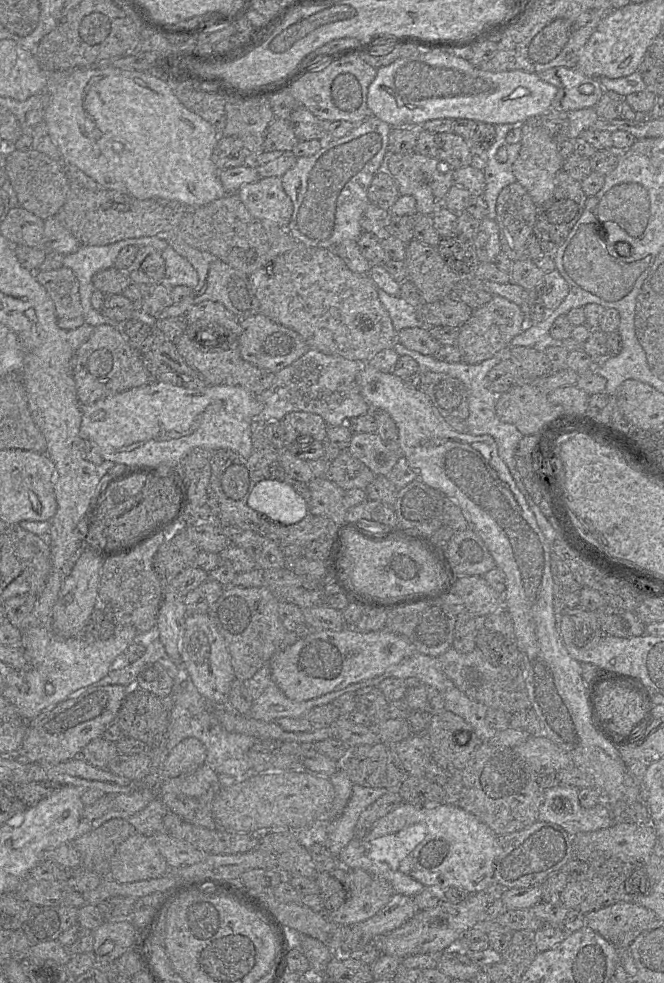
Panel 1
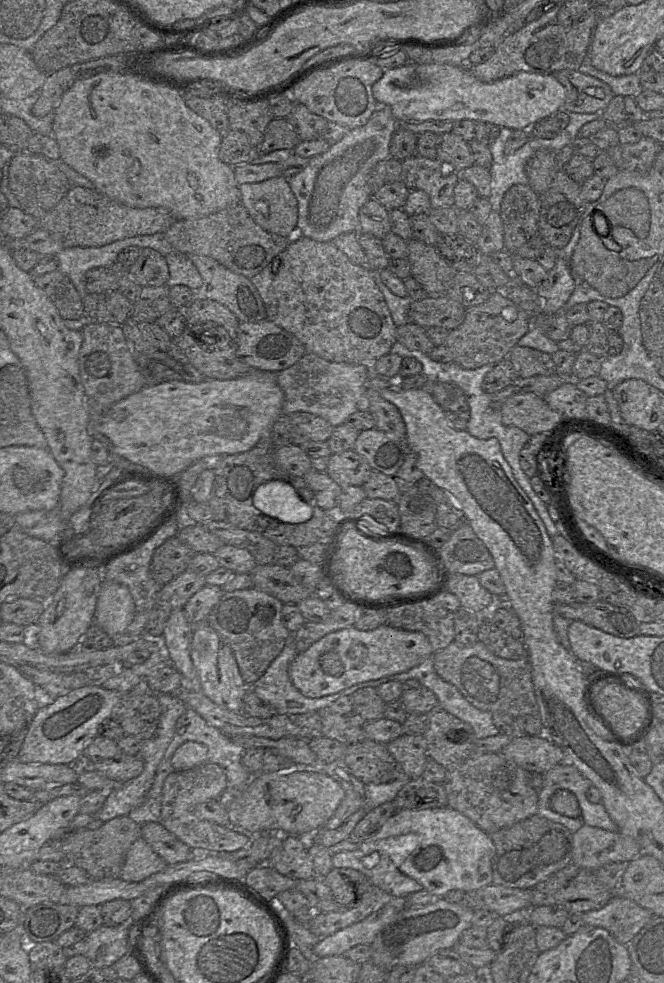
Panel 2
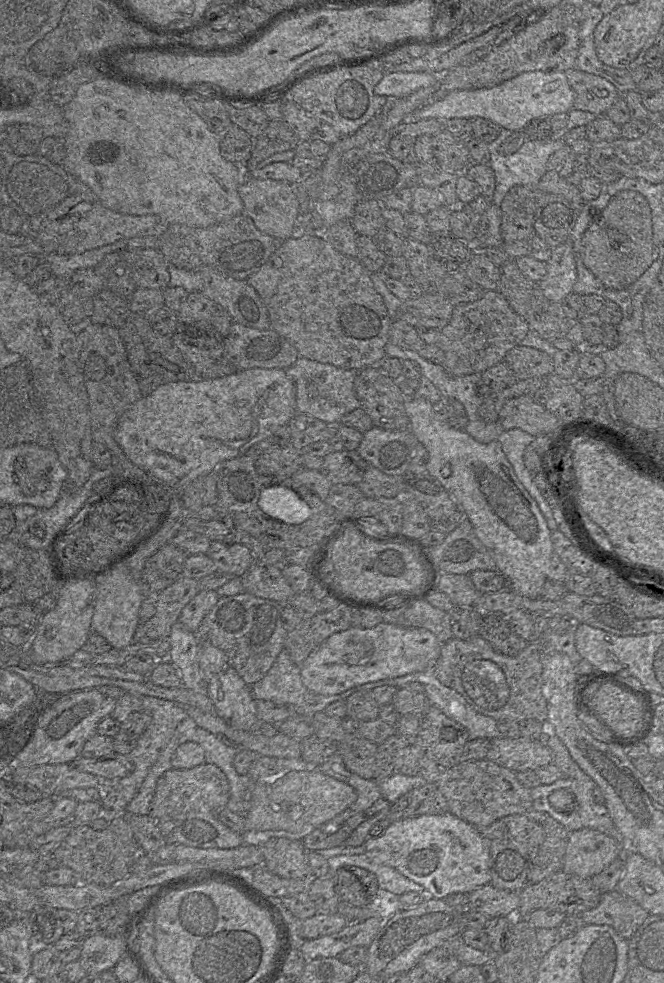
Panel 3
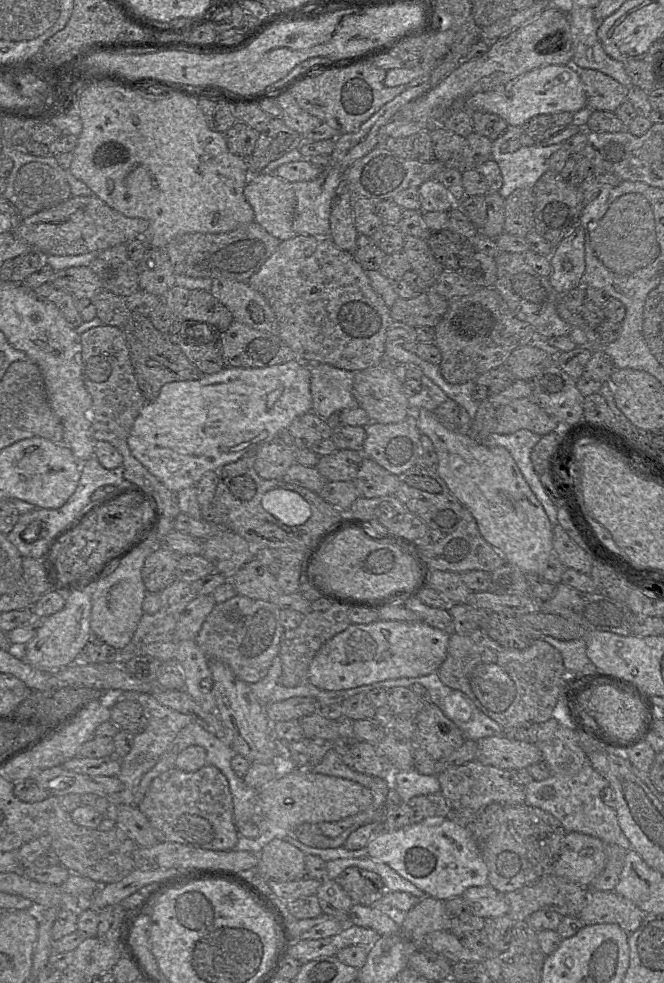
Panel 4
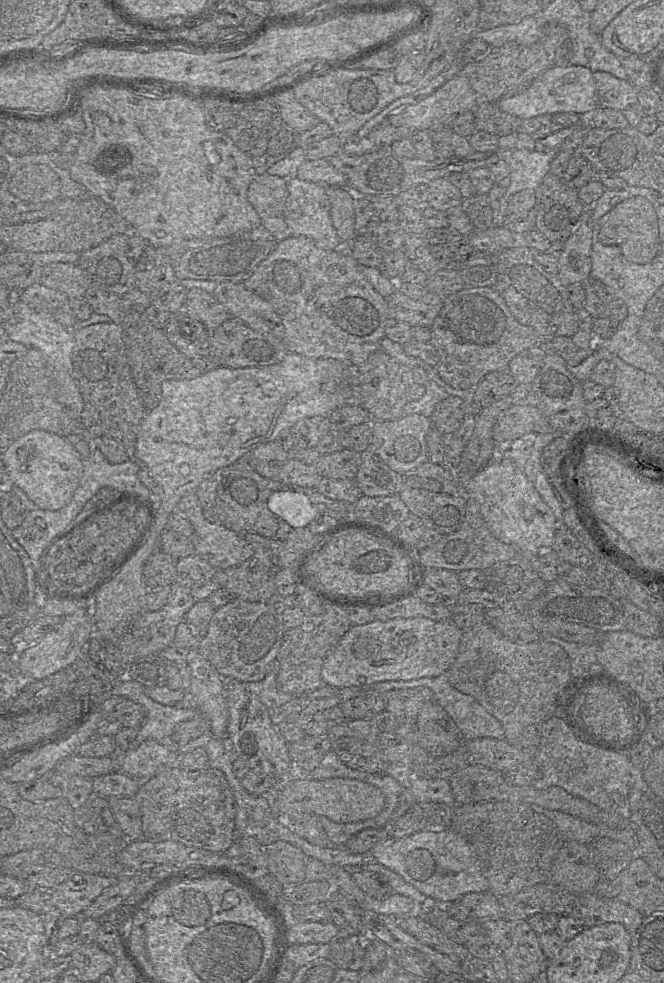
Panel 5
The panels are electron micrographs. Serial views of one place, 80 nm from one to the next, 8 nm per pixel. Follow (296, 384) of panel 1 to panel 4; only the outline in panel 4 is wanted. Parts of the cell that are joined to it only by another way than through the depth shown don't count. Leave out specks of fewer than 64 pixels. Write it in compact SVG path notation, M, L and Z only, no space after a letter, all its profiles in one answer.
M323 363L305 364L310 372L311 412L326 420L337 411L358 407L353 396L354 372Z

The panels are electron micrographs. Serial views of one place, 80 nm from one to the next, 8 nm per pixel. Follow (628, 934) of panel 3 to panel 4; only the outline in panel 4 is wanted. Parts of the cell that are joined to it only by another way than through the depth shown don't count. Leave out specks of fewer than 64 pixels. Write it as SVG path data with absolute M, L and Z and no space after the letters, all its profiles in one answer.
M589 888L589 901L579 914L584 925L617 924L627 935L634 933L647 913L616 891Z

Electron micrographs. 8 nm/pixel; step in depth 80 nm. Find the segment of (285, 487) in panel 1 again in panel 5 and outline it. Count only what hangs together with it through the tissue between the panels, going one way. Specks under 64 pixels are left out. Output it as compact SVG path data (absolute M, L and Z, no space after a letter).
M280 490L272 493L268 508L292 527L305 527L316 516L317 509L303 493Z

